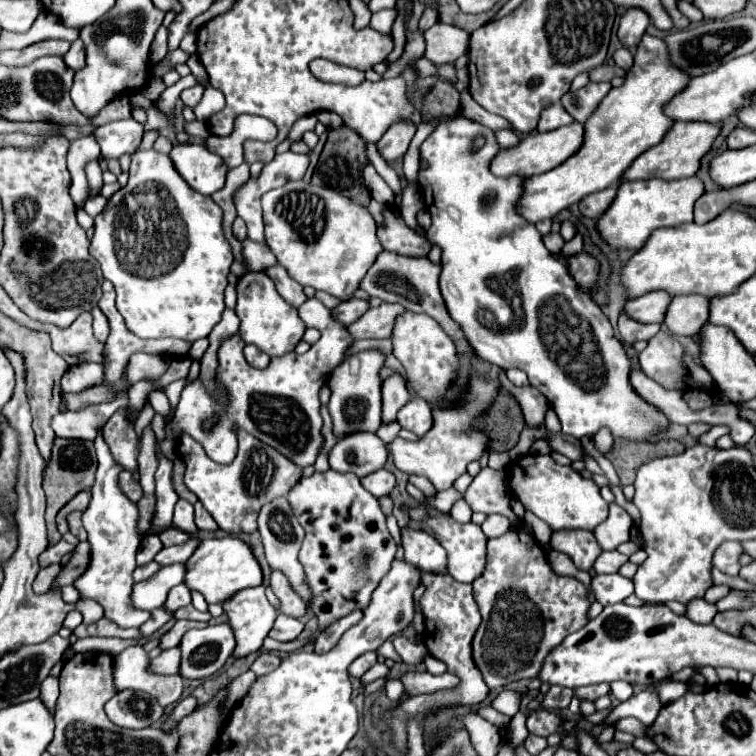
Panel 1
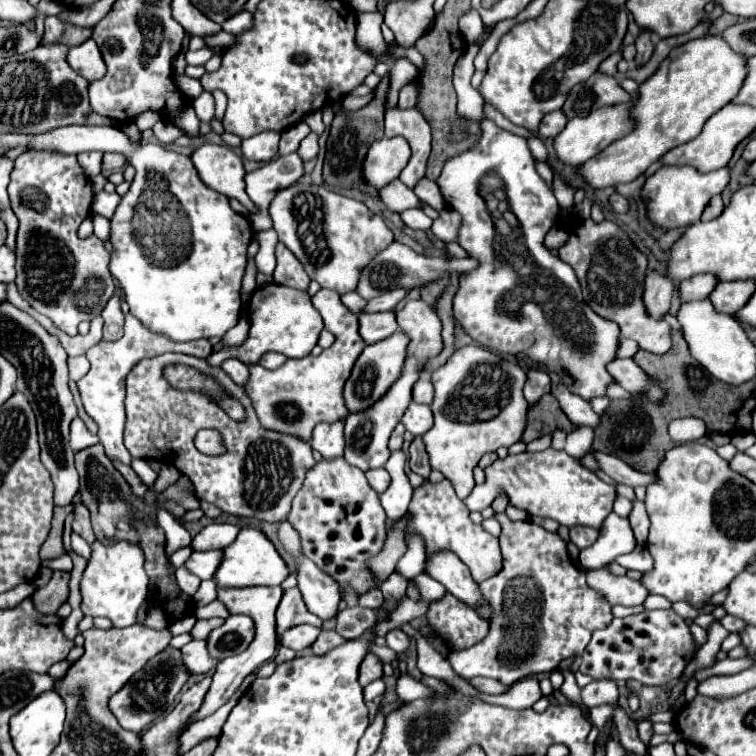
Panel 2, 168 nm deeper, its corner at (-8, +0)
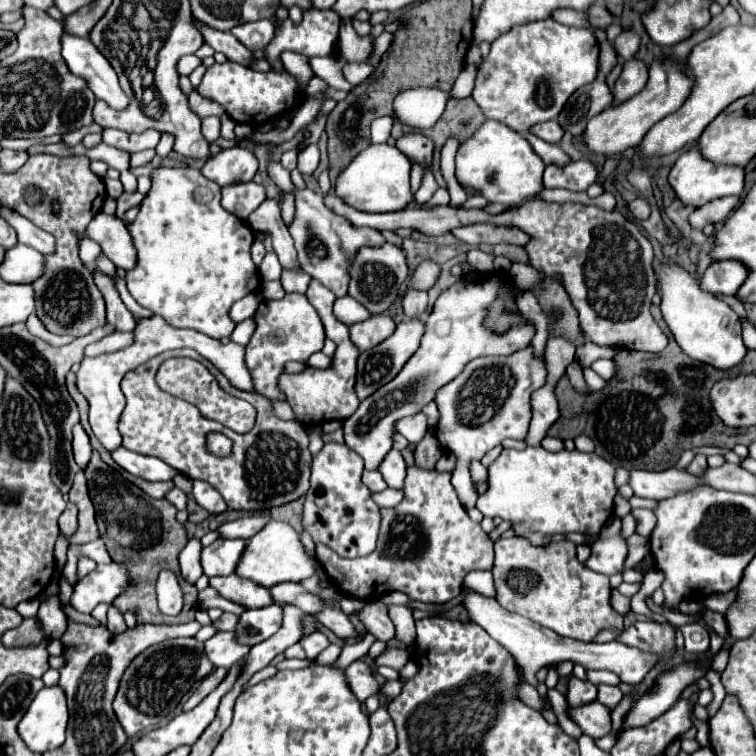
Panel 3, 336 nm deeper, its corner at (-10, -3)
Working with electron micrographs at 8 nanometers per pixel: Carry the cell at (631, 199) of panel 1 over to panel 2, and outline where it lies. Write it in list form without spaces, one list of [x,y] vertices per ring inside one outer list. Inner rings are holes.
[[[665,165],[653,177],[649,177],[643,187],[643,199],[649,205],[649,219],[655,225],[661,225],[667,229],[697,223],[705,205],[711,201],[713,195],[719,195],[729,185],[729,179],[731,177],[729,177],[727,167],[709,171],[709,173],[701,173],[689,165],[683,165],[683,167]]]

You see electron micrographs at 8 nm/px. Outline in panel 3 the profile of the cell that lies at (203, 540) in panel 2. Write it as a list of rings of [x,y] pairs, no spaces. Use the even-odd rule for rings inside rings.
[[[253,516],[253,518],[239,518],[239,520],[233,520],[233,522],[225,522],[217,528],[219,532],[219,538],[241,538],[241,540],[247,540],[251,536],[255,536],[255,532],[259,532],[265,524],[269,522],[269,518],[263,518],[263,516]]]

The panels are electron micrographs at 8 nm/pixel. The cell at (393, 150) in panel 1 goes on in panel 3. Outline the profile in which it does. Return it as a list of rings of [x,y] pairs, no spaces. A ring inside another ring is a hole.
[[[371,144],[339,174],[335,192],[353,208],[363,212],[391,212],[405,208],[413,196],[409,188],[411,160],[399,148],[389,144]]]

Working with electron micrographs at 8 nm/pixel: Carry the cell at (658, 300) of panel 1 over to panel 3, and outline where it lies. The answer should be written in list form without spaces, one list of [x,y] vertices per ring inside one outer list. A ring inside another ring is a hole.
[[[727,260],[723,264],[711,264],[701,280],[699,286],[703,292],[709,292],[713,296],[717,294],[725,294],[725,296],[733,296],[739,286],[743,284],[743,280],[747,278],[747,268],[743,268],[743,264],[735,262],[735,260]]]

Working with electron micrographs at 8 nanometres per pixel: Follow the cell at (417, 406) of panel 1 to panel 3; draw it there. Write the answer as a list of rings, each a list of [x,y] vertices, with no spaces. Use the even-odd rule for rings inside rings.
[[[423,412],[415,414],[415,416],[407,416],[403,420],[399,420],[399,424],[395,426],[399,434],[403,434],[411,444],[417,444],[425,432],[427,432],[427,416]]]

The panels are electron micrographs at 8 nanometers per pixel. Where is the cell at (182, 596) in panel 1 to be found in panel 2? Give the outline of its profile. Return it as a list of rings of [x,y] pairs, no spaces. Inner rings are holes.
[[[179,567],[179,569],[175,571],[175,577],[177,577],[177,583],[179,583],[179,587],[181,587],[183,593],[195,595],[195,591],[197,591],[197,587],[199,587],[199,583],[201,583],[201,579],[199,579],[197,575],[189,573],[189,569]]]

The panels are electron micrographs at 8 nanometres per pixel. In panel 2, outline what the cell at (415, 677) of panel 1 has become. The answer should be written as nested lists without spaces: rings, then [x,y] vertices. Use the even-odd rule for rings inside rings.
[[[473,677],[473,679],[469,679],[469,683],[471,683],[479,693],[501,695],[501,693],[507,693],[507,691],[509,691],[509,687],[493,681],[493,679],[485,679],[485,677]]]

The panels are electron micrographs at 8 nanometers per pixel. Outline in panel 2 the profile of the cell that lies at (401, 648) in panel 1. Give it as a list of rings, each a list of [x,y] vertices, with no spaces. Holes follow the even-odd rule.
[[[391,629],[385,635],[385,641],[387,641],[387,647],[391,647],[395,653],[403,653],[409,647],[409,637],[401,629]]]

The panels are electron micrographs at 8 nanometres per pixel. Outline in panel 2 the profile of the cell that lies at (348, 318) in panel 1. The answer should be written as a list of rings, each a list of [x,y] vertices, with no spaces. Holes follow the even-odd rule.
[[[393,289],[393,291],[387,291],[387,293],[383,293],[381,297],[371,299],[371,301],[367,303],[365,311],[367,311],[367,313],[373,313],[373,311],[391,311],[391,309],[395,309],[395,305],[397,305],[401,299],[405,299],[407,295],[409,295],[409,289]]]

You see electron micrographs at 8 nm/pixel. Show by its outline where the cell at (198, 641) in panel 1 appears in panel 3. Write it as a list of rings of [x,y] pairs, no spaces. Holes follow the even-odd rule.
[[[277,604],[259,610],[245,610],[239,616],[235,640],[251,648],[273,636],[279,630],[279,624],[281,624],[281,608]]]

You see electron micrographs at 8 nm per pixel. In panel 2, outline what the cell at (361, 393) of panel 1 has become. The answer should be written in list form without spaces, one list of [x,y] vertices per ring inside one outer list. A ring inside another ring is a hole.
[[[397,331],[391,337],[377,341],[373,345],[367,345],[363,349],[363,353],[359,355],[359,359],[351,371],[351,377],[345,383],[345,403],[351,413],[367,409],[393,385],[393,381],[397,381],[397,377],[403,371],[407,345],[409,345],[409,337],[405,337],[405,333],[401,333],[401,331]]]

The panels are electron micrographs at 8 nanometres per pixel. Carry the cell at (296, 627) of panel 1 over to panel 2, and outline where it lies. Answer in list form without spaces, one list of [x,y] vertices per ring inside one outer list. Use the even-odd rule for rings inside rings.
[[[297,625],[283,633],[281,645],[291,647],[295,651],[305,651],[313,645],[313,641],[319,637],[319,633],[321,633],[321,629],[317,629],[313,625]]]

